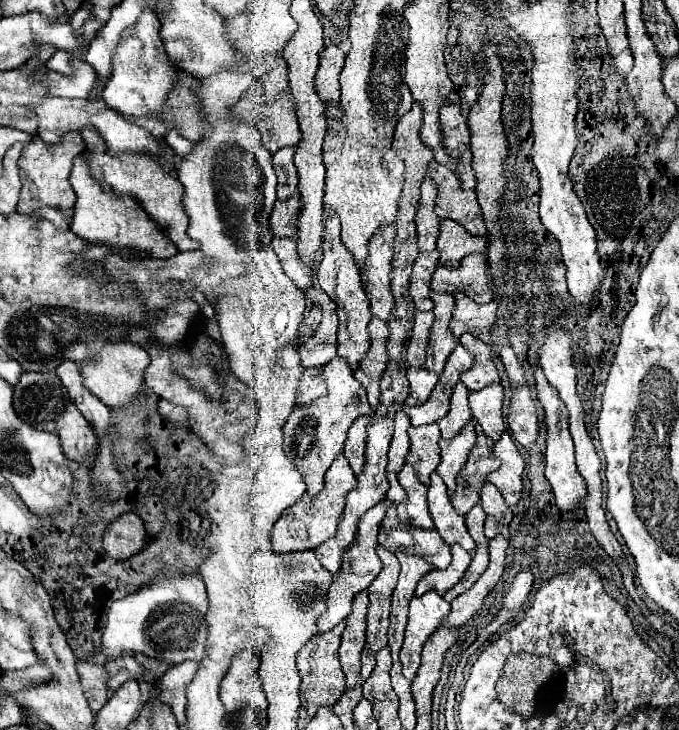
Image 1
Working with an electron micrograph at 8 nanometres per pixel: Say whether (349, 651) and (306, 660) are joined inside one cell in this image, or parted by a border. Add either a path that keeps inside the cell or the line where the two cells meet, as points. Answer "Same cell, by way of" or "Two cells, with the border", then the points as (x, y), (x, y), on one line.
Two cells, with the border (346, 620), (345, 631), (343, 631), (343, 636), (341, 637), (341, 644), (338, 650), (338, 660), (340, 661), (343, 673), (346, 677), (346, 689)

